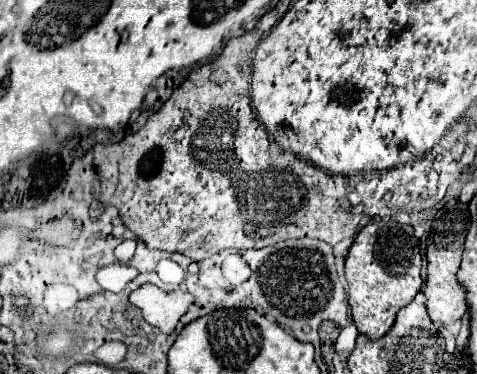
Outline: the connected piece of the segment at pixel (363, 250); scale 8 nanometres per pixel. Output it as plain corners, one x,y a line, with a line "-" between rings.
376,219
358,231
346,257
346,281
352,321
362,335
380,339
392,329
396,313
406,307
422,287
420,263
418,239
410,225

